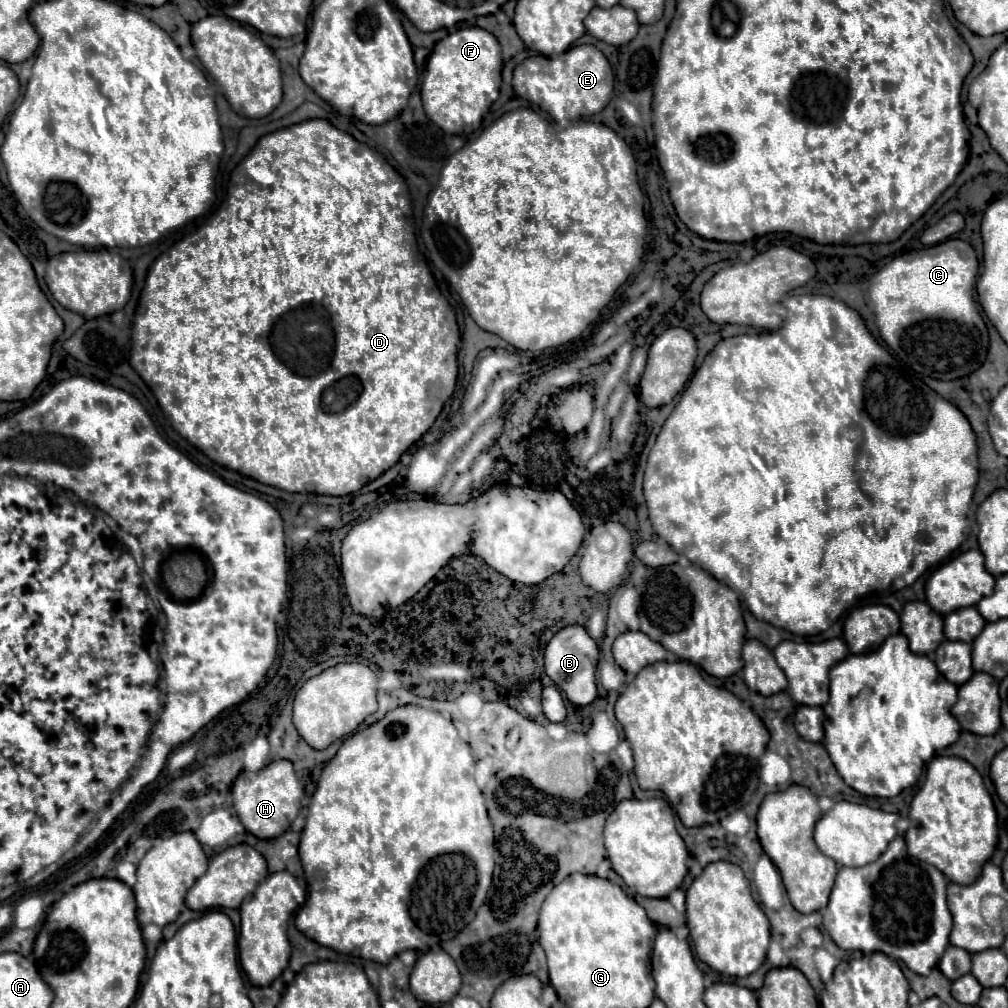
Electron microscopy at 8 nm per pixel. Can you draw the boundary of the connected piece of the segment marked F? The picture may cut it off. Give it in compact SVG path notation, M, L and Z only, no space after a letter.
M466 27L436 43L423 73L422 103L426 115L446 133L468 135L480 128L484 113L498 99L502 71L500 43L482 27Z

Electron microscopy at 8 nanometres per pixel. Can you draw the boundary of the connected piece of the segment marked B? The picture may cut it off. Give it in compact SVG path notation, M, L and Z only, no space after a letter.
M570 625L560 629L550 643L546 645L546 653L544 653L544 661L546 661L546 673L548 677L566 693L568 701L574 705L588 705L596 699L596 663L598 663L598 645L594 643L594 639L586 633L584 627L580 625Z

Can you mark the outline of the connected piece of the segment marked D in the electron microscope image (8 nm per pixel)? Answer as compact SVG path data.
M308 119L296 125L290 125L286 129L274 131L264 135L256 147L250 151L250 155L246 157L246 163L242 161L230 175L230 183L228 183L228 197L222 203L222 207L202 225L198 227L194 233L184 236L178 243L174 244L166 253L162 253L154 265L148 271L146 277L146 285L144 285L144 297L138 303L138 313L134 315L134 323L132 323L132 353L130 353L130 365L138 371L138 375L146 381L146 385L154 391L166 419L170 421L170 425L184 437L188 439L194 447L198 447L202 453L206 453L214 463L224 465L228 469L240 471L242 475L248 475L264 485L270 487L278 487L290 493L318 493L318 495L348 495L348 493L356 493L360 487L364 487L366 483L374 481L376 477L380 477L384 471L388 471L392 465L398 463L400 455L412 445L416 443L428 429L430 425L436 421L436 417L442 411L442 405L448 401L448 397L454 391L456 385L456 375L458 375L458 341L460 341L460 329L456 323L456 315L452 311L452 307L448 305L448 301L440 295L438 287L435 283L432 273L428 271L424 259L420 257L422 253L418 251L416 242L413 220L412 207L410 206L410 195L406 193L407 186L403 177L375 150L356 141L350 133L340 131L338 127L334 127L330 121L326 119Z

